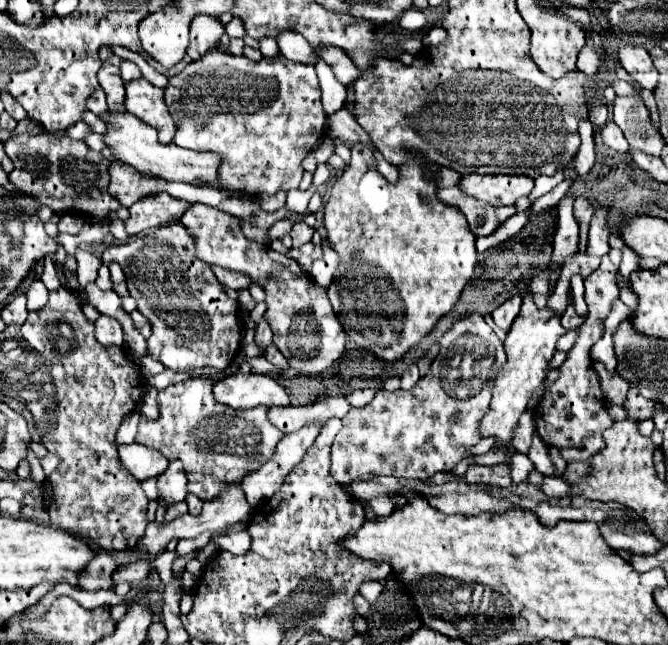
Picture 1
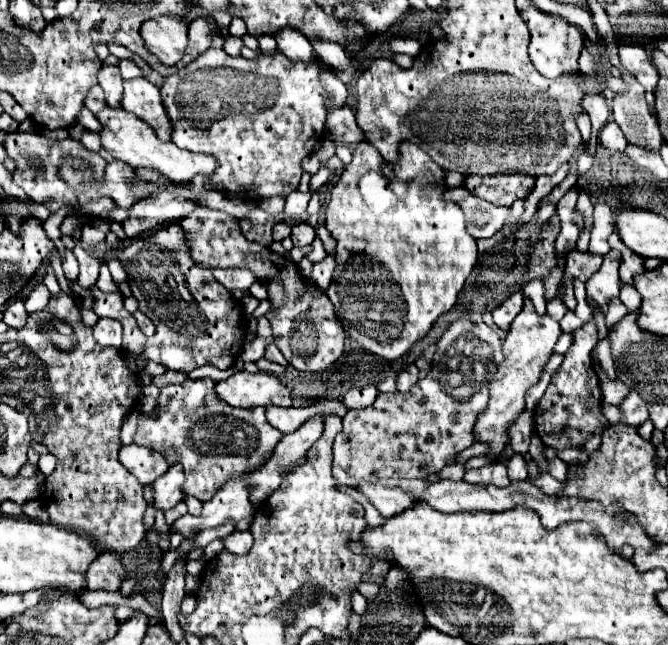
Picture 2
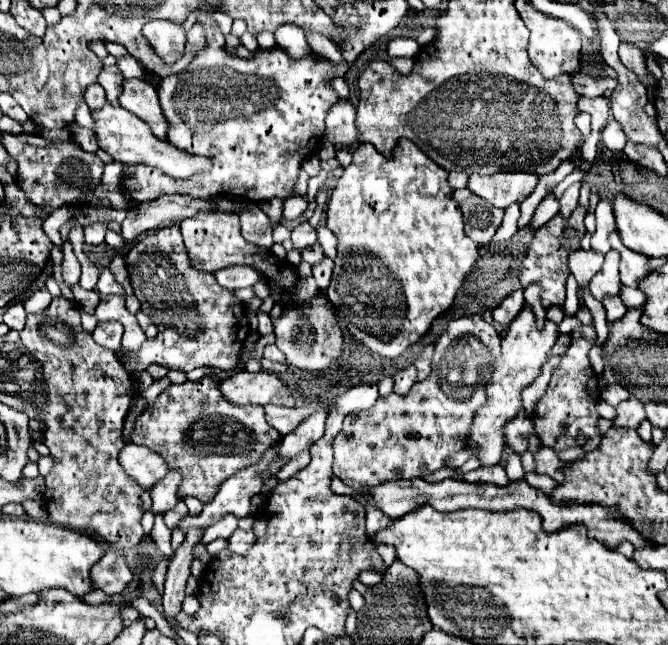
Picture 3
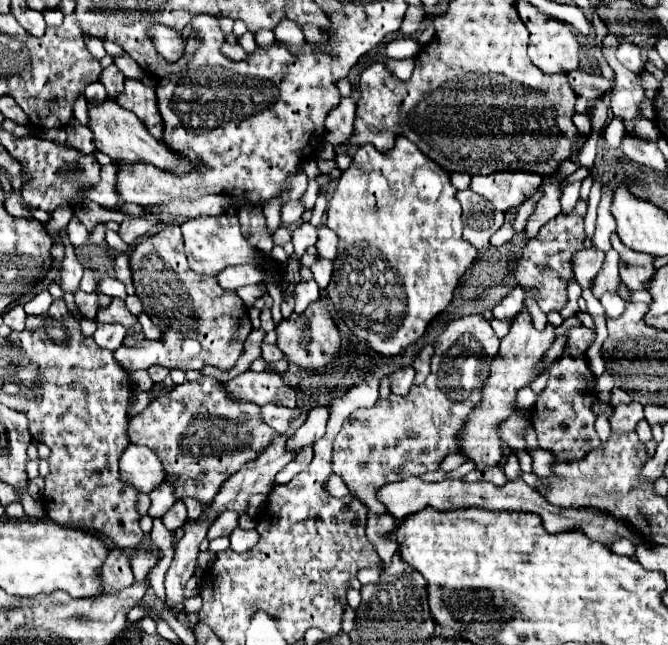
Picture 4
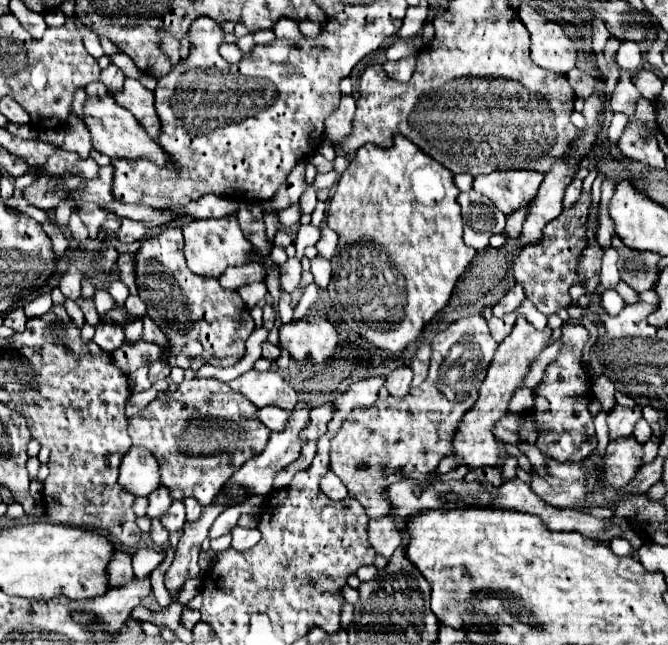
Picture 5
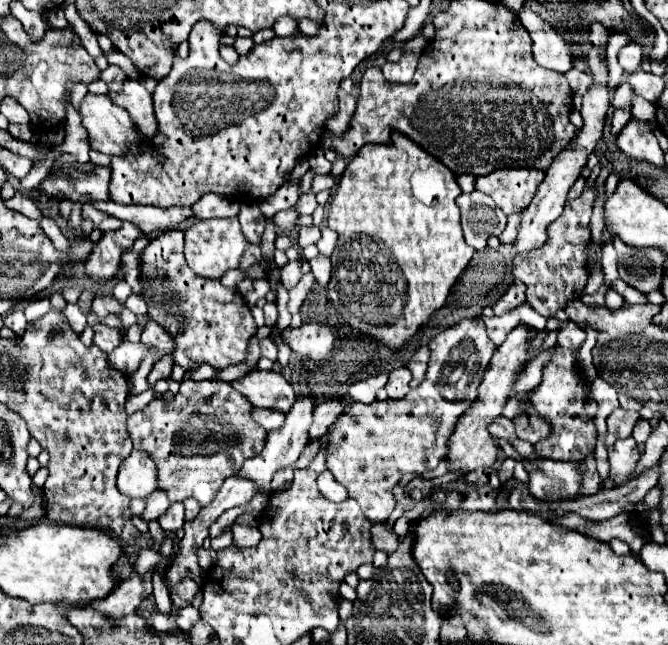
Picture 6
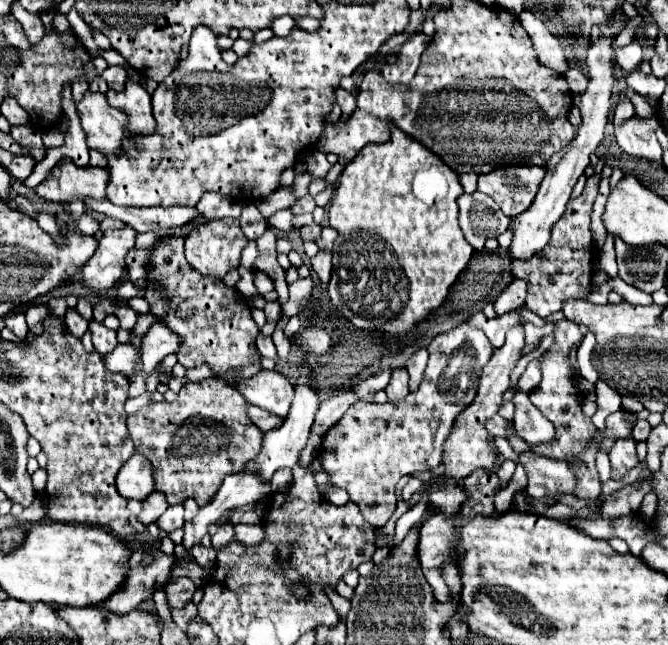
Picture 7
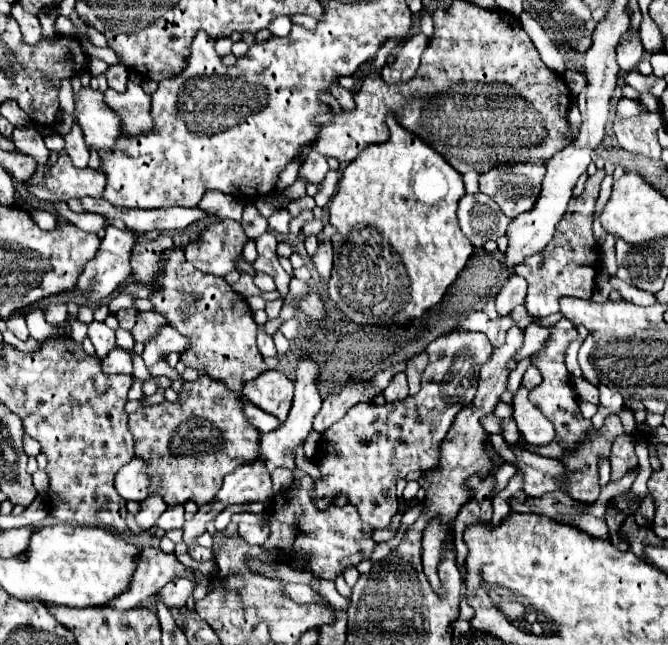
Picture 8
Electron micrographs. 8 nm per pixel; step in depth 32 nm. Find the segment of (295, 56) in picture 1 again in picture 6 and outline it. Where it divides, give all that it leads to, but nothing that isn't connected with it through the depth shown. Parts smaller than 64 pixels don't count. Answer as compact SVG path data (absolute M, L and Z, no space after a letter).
M282 16L280 20L276 20L276 24L272 26L272 30L274 30L276 36L280 36L280 38L294 36L296 30L298 30L298 22L296 22L296 20L288 20L288 16Z

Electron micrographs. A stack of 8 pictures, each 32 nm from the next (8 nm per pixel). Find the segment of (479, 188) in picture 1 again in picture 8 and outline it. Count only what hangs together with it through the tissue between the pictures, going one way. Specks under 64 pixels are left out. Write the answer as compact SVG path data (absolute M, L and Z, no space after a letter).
M510 164L506 170L480 174L480 192L488 194L508 218L528 212L536 202L546 164Z

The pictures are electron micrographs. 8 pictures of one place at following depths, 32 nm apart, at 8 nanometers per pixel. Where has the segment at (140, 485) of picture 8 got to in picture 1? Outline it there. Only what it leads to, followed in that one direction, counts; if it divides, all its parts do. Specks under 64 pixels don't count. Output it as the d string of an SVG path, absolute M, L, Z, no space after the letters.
M138 442L122 444L118 448L118 454L120 454L122 464L138 480L144 480L150 476L160 476L160 472L164 472L164 460L168 460L156 448L150 448L146 444L138 444Z

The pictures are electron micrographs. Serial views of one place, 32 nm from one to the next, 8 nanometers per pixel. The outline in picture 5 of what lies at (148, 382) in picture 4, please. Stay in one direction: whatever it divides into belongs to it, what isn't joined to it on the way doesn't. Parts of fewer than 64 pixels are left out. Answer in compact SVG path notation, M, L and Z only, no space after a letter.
M146 364L146 366L142 366L128 375L129 381L132 382L133 380L134 383L132 392L139 393L148 390L152 386L148 379L148 368L149 365Z

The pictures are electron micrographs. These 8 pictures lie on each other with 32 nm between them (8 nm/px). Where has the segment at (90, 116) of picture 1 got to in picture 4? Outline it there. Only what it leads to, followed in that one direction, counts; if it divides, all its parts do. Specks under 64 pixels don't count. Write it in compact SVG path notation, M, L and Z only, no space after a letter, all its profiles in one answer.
M84 93L80 94L74 103L74 118L80 124L88 126L89 125L89 116L87 109L87 102L84 96Z

